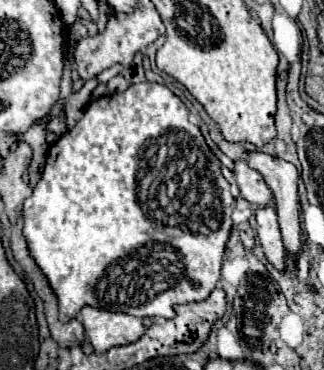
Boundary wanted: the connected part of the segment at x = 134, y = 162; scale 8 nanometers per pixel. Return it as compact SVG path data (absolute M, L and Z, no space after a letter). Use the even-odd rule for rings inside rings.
M142 82L142 84L130 84L126 92L120 94L110 94L102 96L96 100L90 100L90 104L84 110L84 116L76 122L72 130L68 130L64 136L60 136L48 150L46 156L46 166L42 170L40 182L36 184L34 192L30 198L24 200L24 236L30 248L30 256L46 276L52 292L58 298L58 310L62 320L72 320L78 316L78 312L84 306L94 306L100 310L108 312L126 312L138 318L174 318L174 306L184 304L184 302L200 302L210 296L210 292L216 288L220 280L220 268L222 268L222 258L226 250L226 242L230 238L232 230L232 206L234 198L230 194L230 184L220 172L220 160L214 156L214 152L208 148L204 136L200 134L200 128L194 126L188 120L188 108L184 102L166 86L162 84L152 84L152 82ZM142 244L168 244L176 252L142 252L140 254L140 264L128 264L128 266L110 266L114 260L120 260L126 256L126 252L134 252L134 248L144 248Z

